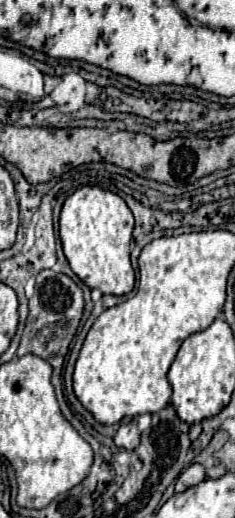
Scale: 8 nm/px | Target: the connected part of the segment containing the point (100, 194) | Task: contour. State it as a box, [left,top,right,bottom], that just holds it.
[60,187,134,295]

